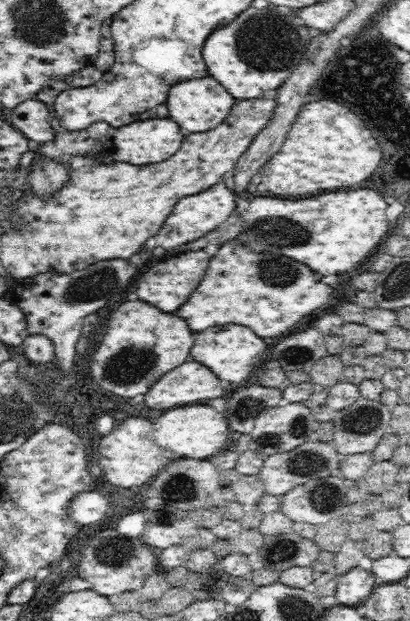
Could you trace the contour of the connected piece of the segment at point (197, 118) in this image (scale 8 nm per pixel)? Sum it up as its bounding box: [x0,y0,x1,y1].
[168,77,237,133]

